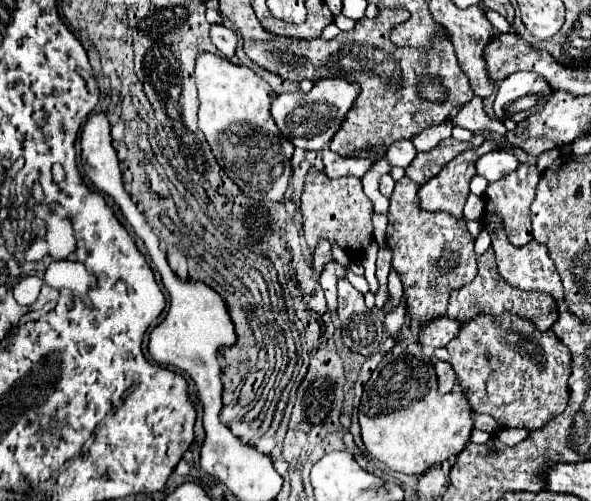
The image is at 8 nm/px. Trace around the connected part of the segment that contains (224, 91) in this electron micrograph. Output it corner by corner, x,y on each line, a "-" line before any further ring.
212,53
198,55
196,85
200,95
198,125
218,165
246,197
256,201
282,201
288,189
294,145
280,133
270,115
272,87
252,69
234,65

